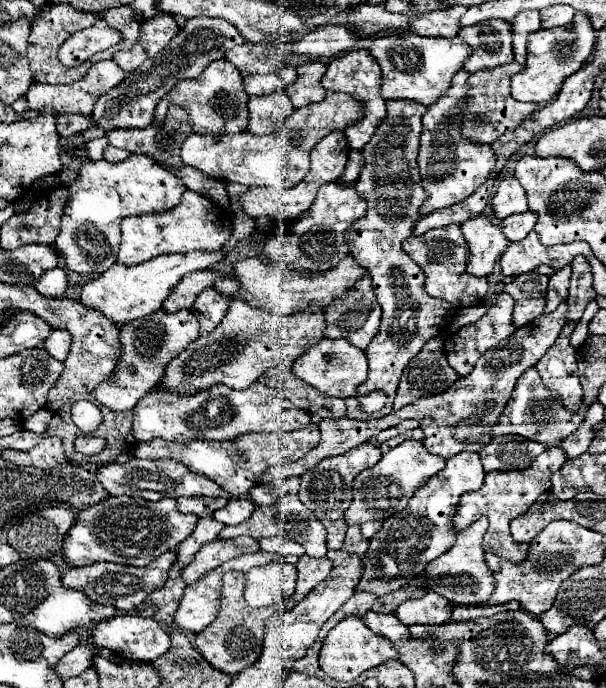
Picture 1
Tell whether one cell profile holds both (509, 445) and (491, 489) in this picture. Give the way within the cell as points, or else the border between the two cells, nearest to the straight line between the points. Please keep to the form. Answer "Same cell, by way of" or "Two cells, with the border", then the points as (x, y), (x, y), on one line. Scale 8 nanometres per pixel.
Two cells, with the border (485, 473), (523, 470), (530, 466), (547, 447)

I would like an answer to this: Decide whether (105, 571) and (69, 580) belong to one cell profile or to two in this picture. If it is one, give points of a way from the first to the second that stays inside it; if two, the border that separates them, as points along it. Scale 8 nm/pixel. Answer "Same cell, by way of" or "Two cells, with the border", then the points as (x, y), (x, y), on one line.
Same cell, by way of (82, 578)

